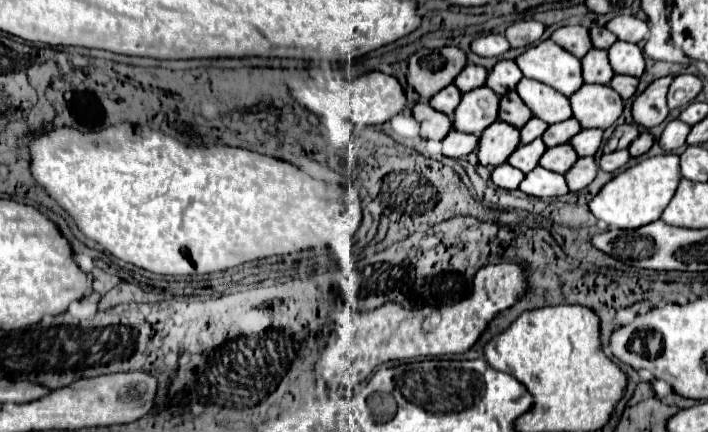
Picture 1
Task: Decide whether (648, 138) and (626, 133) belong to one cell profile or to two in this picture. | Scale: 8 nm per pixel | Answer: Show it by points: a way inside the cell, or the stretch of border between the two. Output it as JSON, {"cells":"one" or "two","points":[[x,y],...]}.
{"cells":"two","points":[[629,149],[629,146],[631,146],[631,144],[642,134],[642,130]]}

